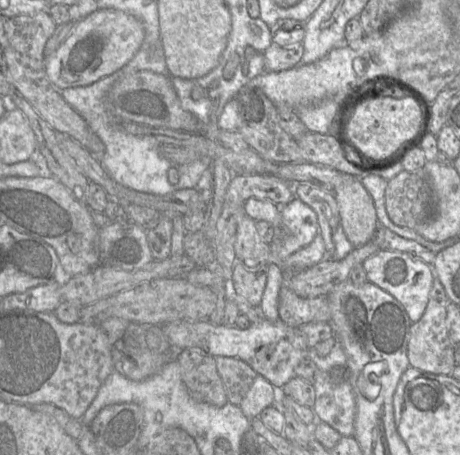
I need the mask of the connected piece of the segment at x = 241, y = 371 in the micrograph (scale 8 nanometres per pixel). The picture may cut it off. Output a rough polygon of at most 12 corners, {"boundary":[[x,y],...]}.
{"boundary":[[217,356],[228,402],[239,406],[258,376],[246,362]]}

